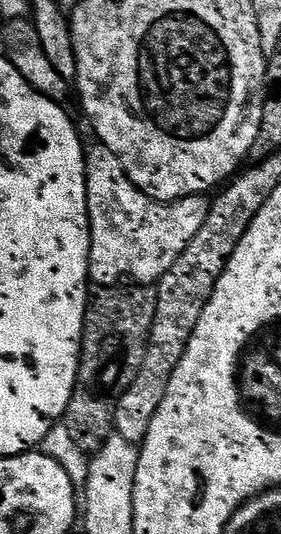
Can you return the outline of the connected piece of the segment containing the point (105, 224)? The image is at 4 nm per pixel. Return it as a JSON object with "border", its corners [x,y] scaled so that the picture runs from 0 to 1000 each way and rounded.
{"border":[[[352,266],[331,270],[299,294],[299,316],[313,358],[313,429],[327,440],[335,483],[356,491],[541,487],[534,509],[569,519],[591,515],[690,438],[719,431],[740,406],[744,369],[673,363],[633,375],[559,375],[456,331],[434,303],[384,275]]]}

